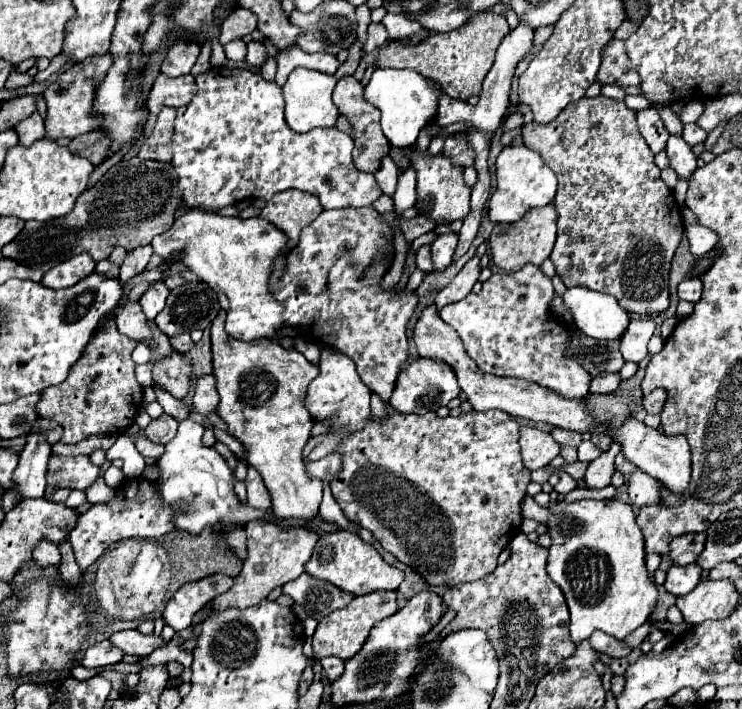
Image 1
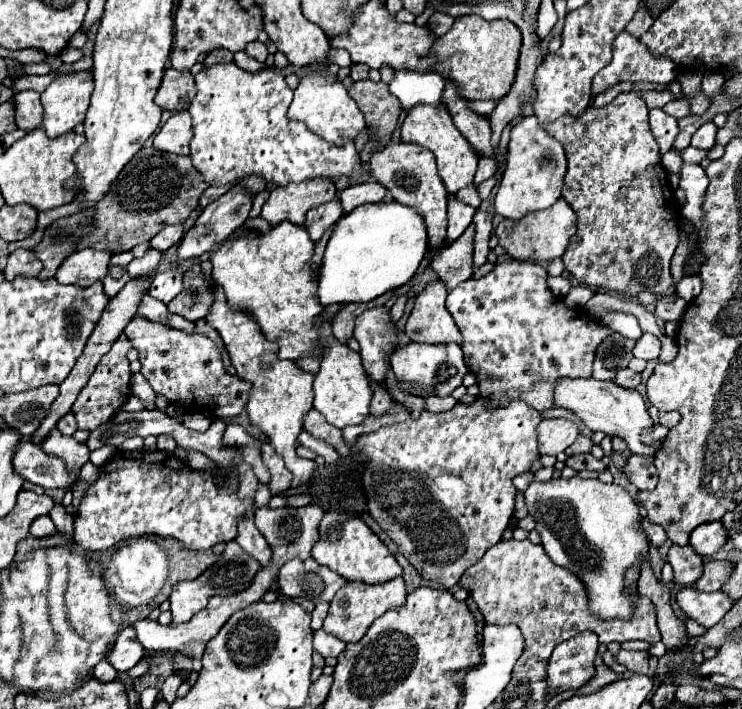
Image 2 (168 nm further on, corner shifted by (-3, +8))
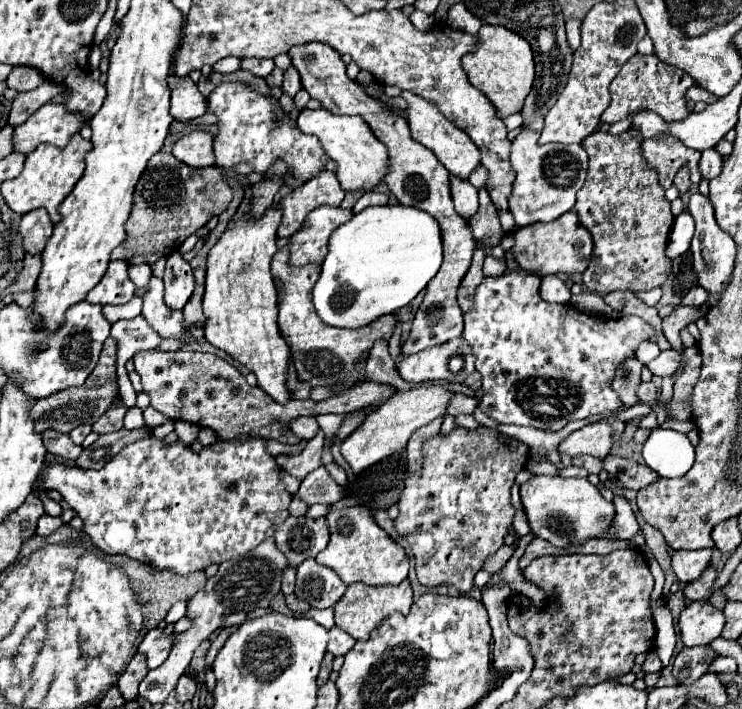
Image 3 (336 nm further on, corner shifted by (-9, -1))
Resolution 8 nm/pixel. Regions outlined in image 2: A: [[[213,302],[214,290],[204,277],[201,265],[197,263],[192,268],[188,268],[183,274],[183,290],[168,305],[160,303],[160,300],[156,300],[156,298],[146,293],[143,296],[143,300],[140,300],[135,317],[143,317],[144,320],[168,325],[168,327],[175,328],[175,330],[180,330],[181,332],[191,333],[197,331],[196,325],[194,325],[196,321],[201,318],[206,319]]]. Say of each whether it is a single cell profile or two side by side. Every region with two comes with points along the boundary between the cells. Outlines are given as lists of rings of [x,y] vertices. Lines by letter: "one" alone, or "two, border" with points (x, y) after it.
A: two, border (167, 305), (166, 307), (170, 311), (194, 323)

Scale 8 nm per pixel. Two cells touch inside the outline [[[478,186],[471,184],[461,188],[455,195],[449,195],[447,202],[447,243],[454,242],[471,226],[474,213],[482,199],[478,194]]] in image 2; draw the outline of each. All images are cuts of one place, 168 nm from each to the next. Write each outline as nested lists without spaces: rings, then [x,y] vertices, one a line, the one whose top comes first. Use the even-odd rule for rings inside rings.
[[[473,183],[467,187],[461,188],[454,196],[456,196],[458,200],[462,200],[462,202],[469,204],[477,210],[482,202],[477,189],[478,186]]]
[[[449,195],[447,202],[447,234],[445,239],[447,243],[454,242],[465,232],[468,226],[471,226],[472,219],[476,209],[456,196]]]

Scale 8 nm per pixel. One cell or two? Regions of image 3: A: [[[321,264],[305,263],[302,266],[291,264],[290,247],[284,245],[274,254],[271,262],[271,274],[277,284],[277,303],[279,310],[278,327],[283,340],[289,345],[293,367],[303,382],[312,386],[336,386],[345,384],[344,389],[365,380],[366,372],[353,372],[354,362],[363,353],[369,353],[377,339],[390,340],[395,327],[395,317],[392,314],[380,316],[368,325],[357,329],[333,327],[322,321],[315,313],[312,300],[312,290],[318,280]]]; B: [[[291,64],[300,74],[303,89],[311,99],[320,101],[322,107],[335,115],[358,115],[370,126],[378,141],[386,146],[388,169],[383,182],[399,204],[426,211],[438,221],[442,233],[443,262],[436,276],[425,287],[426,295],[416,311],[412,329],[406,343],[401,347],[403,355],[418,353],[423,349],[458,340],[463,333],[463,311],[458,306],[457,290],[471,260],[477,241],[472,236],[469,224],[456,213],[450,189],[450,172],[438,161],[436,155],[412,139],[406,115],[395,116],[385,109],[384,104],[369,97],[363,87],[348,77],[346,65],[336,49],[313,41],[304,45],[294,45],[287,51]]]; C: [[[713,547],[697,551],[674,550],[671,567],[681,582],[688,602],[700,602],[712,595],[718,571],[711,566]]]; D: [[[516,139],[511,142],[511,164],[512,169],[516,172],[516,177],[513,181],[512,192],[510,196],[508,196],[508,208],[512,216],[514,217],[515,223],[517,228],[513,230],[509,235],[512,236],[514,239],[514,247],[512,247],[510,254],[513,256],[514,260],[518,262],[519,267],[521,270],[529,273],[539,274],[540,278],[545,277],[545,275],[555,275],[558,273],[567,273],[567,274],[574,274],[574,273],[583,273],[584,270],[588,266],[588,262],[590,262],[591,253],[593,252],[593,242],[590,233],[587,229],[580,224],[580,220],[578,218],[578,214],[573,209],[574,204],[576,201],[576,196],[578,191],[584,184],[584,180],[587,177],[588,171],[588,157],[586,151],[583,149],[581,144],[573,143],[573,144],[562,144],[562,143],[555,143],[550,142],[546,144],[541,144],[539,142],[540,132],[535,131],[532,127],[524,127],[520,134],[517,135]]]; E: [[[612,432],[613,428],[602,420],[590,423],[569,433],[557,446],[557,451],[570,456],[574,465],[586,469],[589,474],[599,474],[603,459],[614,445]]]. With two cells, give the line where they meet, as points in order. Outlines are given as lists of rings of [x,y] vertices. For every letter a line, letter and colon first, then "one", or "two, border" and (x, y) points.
A: one
B: one
C: two, border (710, 566), (698, 578), (682, 585)
D: two, border (572, 209), (548, 222), (539, 221), (517, 227)
E: two, border (572, 458), (578, 454), (587, 453), (598, 456), (602, 460)

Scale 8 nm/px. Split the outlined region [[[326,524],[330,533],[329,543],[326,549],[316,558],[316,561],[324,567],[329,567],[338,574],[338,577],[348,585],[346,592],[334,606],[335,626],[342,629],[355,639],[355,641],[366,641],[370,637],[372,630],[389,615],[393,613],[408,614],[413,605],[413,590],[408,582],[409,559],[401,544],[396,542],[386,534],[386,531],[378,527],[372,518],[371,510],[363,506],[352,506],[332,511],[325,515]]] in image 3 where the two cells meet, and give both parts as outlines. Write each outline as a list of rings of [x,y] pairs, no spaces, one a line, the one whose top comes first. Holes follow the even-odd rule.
[[[352,506],[340,509],[340,511],[332,511],[325,515],[326,524],[330,533],[329,543],[326,549],[316,558],[316,561],[324,567],[329,567],[338,574],[338,577],[346,583],[365,583],[373,586],[392,586],[399,585],[409,575],[409,559],[401,544],[396,542],[386,534],[386,531],[378,527],[372,518],[371,510],[363,506]]]
[[[408,578],[404,579],[399,585],[392,586],[373,586],[365,583],[352,583],[346,588],[346,592],[338,600],[334,606],[335,626],[342,629],[355,639],[355,641],[366,641],[370,637],[372,630],[389,615],[393,613],[408,614],[413,605],[413,590],[408,582]]]

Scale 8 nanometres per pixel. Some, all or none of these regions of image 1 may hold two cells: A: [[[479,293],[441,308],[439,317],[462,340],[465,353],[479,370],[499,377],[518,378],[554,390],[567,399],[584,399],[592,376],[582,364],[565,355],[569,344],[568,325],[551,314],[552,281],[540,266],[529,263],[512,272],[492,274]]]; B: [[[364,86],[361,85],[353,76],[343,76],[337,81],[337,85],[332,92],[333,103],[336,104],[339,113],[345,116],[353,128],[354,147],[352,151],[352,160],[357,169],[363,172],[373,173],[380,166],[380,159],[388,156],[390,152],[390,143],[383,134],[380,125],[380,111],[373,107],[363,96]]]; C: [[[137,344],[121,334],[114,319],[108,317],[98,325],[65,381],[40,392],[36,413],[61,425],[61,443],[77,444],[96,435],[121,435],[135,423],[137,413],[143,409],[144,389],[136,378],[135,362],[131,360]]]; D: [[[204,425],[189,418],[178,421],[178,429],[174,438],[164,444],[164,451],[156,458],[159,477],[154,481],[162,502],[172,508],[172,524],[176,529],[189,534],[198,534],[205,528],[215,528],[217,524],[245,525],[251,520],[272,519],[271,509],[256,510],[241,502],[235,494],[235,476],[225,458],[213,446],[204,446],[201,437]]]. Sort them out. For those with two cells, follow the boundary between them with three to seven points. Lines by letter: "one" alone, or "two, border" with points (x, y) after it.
A: one
B: one
C: one
D: one

